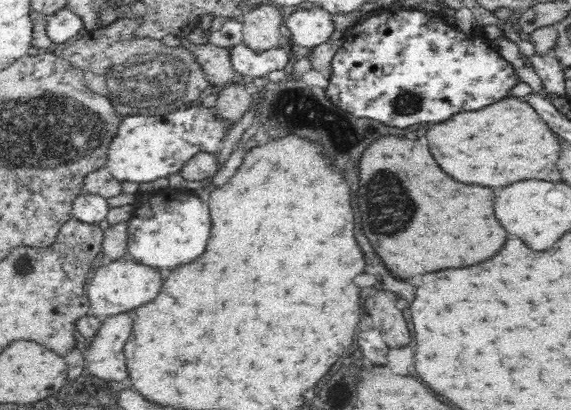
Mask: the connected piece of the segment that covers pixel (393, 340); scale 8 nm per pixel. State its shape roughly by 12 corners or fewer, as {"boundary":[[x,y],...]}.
{"boundary":[[397,294],[365,300],[389,346],[407,346],[409,328]]}

